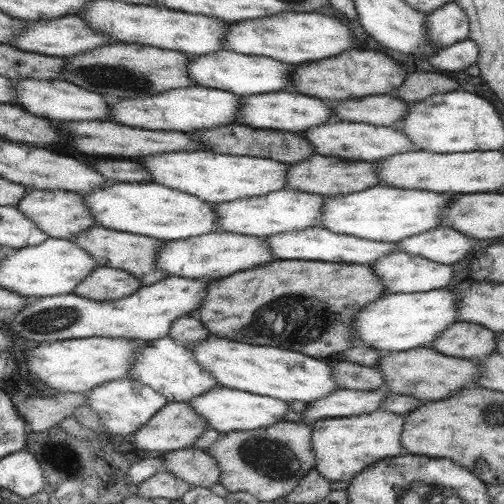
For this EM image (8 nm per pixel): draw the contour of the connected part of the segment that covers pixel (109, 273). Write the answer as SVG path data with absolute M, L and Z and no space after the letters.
M103 266L93 269L93 273L77 285L74 293L96 302L116 302L135 292L141 285L140 280L128 271Z

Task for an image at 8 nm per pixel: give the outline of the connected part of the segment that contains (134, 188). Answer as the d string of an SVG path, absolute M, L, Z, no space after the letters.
M111 182L83 194L85 206L91 210L99 225L127 234L156 238L162 242L176 241L217 231L214 204L203 202L161 183Z

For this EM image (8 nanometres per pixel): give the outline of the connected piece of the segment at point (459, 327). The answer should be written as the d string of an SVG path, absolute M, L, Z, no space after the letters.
M457 322L447 326L434 340L432 349L439 354L475 360L493 353L496 334L477 323Z

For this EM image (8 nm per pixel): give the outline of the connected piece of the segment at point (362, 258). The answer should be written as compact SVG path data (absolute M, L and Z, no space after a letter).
M319 226L307 227L299 231L289 231L265 237L265 244L273 258L277 260L299 260L299 261L321 261L347 264L371 264L379 257L399 250L399 244L393 242L373 242L373 240L363 240L345 234L335 234L330 230L325 230Z

